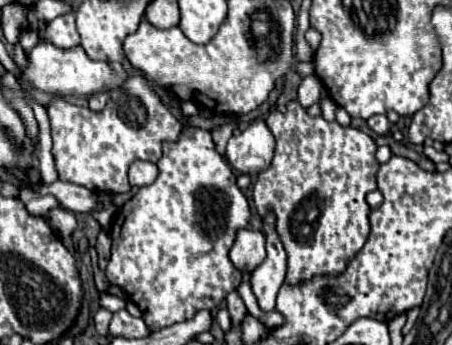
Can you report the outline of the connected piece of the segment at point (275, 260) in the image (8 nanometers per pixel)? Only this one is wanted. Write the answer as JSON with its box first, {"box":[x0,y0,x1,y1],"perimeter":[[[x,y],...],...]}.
{"box":[251,214,287,312],"perimeter":[[[269,214],[263,222],[263,232],[267,236],[267,258],[255,268],[251,274],[251,290],[257,296],[259,308],[263,312],[275,310],[275,298],[277,292],[285,280],[287,262],[285,262],[285,250],[275,234],[275,218]]]}

